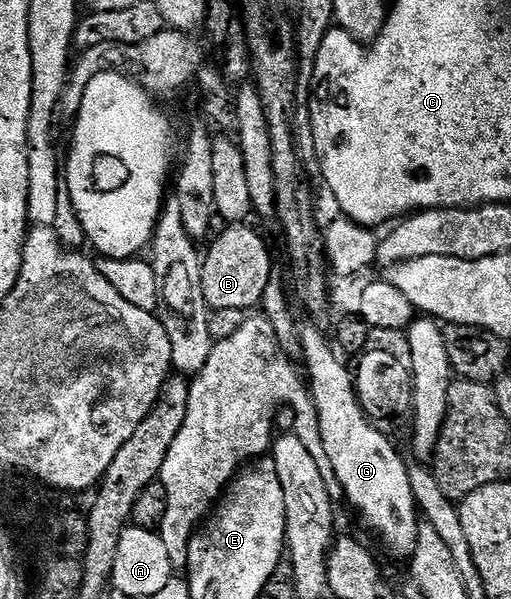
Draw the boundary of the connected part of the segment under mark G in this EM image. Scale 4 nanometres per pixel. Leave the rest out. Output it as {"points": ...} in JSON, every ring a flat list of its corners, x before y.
{"points":[[317,325,313,327,302,326,300,354,305,354,305,367,307,382,313,396,313,403,317,406,319,417,319,429,323,437,325,452,331,459,339,482,344,489,344,498,358,507,365,514,367,522,371,523,375,530,381,534,382,539,390,545,394,553,409,557,417,545,417,530,419,526,419,508,409,480,409,469,406,460,401,460,401,455,392,447,390,436,378,431,373,426,361,407,360,397,357,395,357,384,354,372,344,363,346,360,335,350,334,344,324,335,322,328]]}

